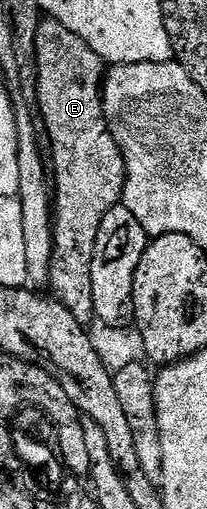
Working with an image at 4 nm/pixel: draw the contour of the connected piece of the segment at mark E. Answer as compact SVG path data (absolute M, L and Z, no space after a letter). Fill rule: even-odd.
M43 21L36 32L36 110L41 125L42 122L46 125L45 137L46 134L50 137L48 162L52 167L54 247L49 289L83 324L94 318L92 256L96 252L96 236L100 224L104 224L104 216L121 203L122 186L126 183L124 156L106 127L102 107L104 65L97 53L101 54L87 39L68 32L59 22Z

